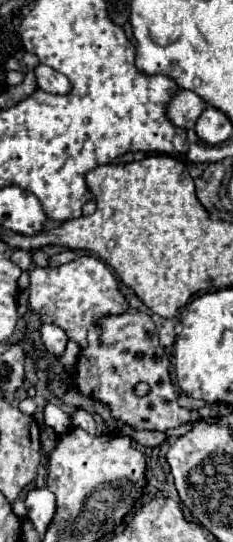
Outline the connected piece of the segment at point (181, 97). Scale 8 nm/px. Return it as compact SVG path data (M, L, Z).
M181 90L167 106L167 116L169 120L179 126L179 128L193 128L197 118L201 116L201 112L207 108L205 100L201 96L197 96L191 90Z

